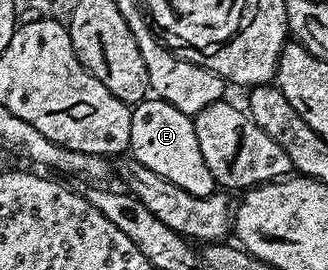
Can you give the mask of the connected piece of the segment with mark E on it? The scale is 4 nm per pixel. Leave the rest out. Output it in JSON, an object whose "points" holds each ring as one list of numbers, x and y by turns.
{"points":[[147,97,131,110,132,133,130,134,129,154,140,165,152,169,152,173,160,173,172,185,180,185,188,193,196,197,213,195,216,184,208,165,204,165,204,153,200,153,200,141,196,141,194,120,176,105,157,97]]}

